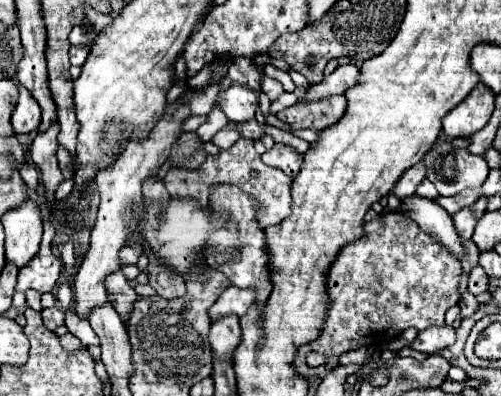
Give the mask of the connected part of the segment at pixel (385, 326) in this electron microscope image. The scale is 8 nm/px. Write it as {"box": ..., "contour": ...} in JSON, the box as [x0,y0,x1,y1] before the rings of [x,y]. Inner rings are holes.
{"box":[295,213,461,379],"contour":[[[403,213],[377,215],[373,221],[365,223],[365,237],[343,247],[335,263],[331,265],[331,271],[327,275],[327,293],[331,299],[331,309],[327,313],[325,327],[317,341],[311,341],[297,351],[295,369],[307,379],[325,377],[331,369],[337,367],[339,355],[347,351],[359,349],[361,345],[367,347],[381,341],[391,341],[409,327],[423,331],[431,325],[443,325],[447,309],[459,303],[459,277],[461,261],[445,247],[441,247],[439,241],[433,241],[433,237],[425,233],[415,221],[409,221],[409,217],[405,217]],[[311,351],[317,351],[327,357],[327,361],[317,369],[311,369],[305,361],[307,353]]]}

